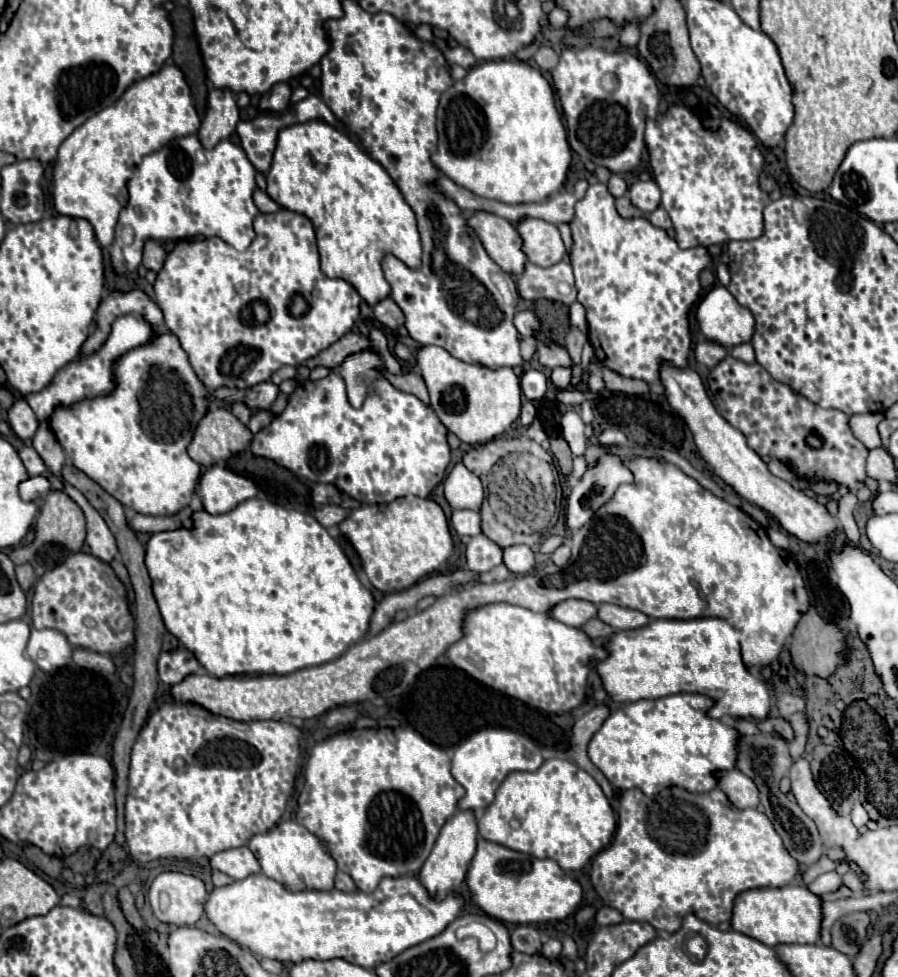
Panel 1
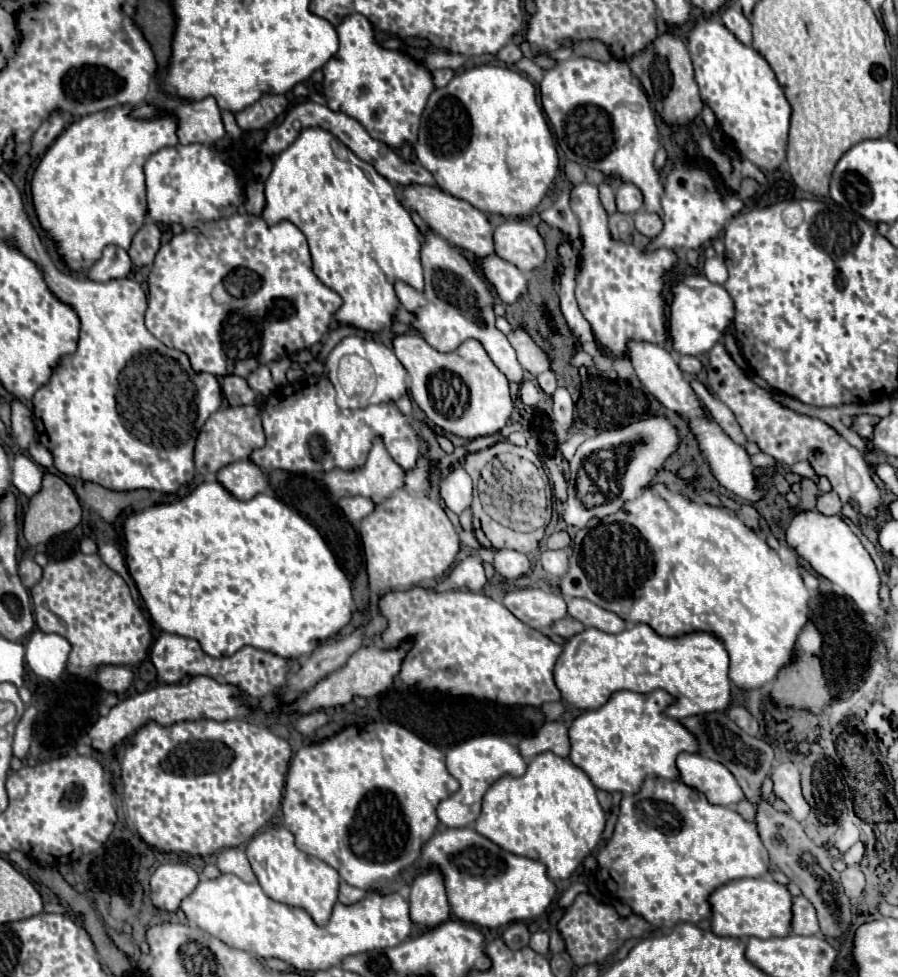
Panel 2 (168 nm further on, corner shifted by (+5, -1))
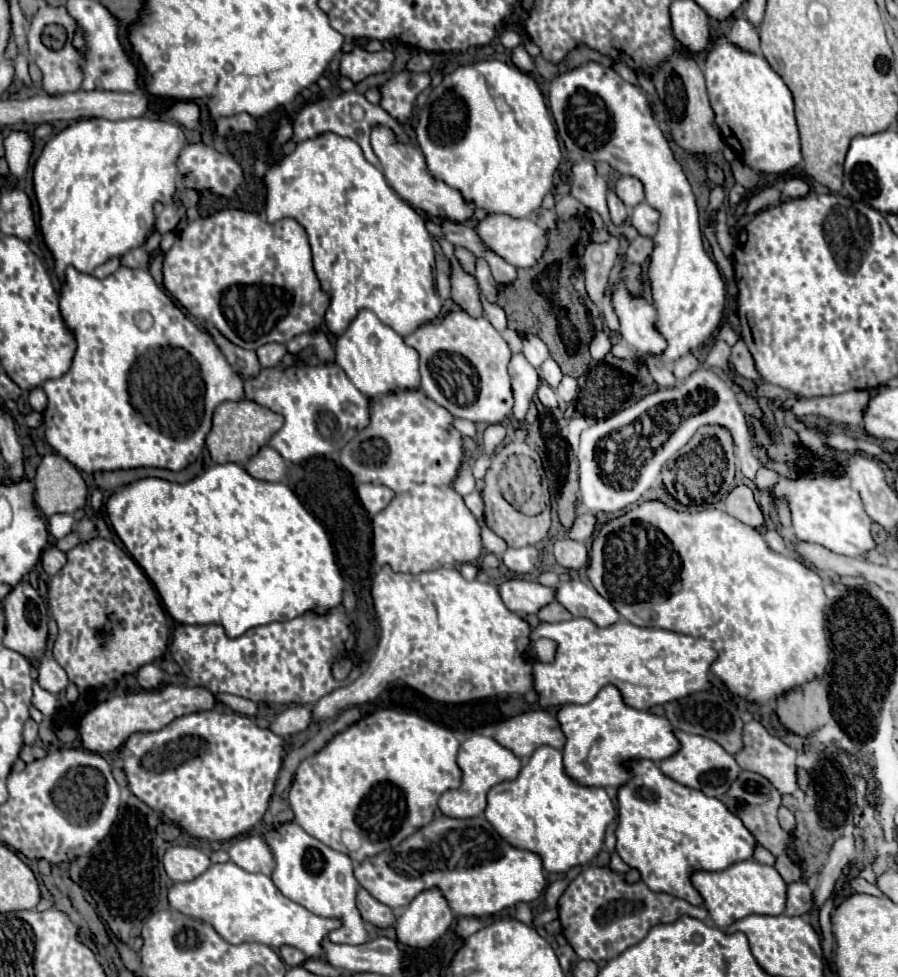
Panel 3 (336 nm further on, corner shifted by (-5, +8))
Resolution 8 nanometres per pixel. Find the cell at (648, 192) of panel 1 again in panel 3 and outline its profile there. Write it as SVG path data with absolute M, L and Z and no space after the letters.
M619 177L615 183L615 193L629 209L643 201L643 185L635 177Z

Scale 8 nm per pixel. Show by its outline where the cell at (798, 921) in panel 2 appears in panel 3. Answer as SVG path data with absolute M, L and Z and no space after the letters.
M789 883L787 885L787 903L785 915L805 915L811 911L811 889L807 883Z

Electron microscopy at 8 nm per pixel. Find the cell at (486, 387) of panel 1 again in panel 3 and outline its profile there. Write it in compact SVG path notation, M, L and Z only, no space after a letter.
M463 309L449 311L443 321L423 325L407 335L405 343L419 353L421 391L455 417L493 425L511 413L513 393L507 373L511 351L485 317L471 317Z

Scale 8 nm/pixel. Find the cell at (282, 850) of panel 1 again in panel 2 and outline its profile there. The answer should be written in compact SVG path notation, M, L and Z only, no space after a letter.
M271 826L259 832L247 846L245 854L253 866L253 872L265 890L265 894L277 902L299 906L307 910L317 924L325 924L331 916L331 908L337 902L339 874L323 860L301 852L295 846L293 834L285 826Z

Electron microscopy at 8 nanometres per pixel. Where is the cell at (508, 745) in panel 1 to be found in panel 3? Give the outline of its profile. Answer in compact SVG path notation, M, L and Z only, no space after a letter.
M473 735L461 743L461 749L457 754L457 765L463 773L461 787L455 791L445 791L439 797L439 809L447 817L467 819L467 817L477 817L485 811L485 805L487 805L485 797L493 785L501 781L511 781L519 775L521 759L515 757L509 749L501 747L491 735Z

